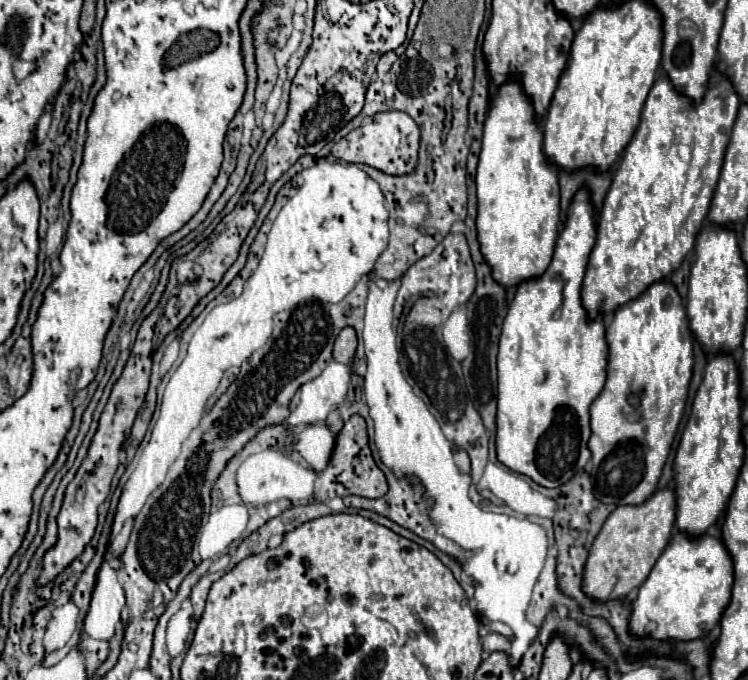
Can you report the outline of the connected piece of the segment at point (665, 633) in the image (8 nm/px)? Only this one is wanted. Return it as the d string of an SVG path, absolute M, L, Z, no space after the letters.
M676 533L648 579L640 585L638 597L632 603L628 631L634 637L694 641L710 633L730 601L732 589L732 559L720 539L704 535L690 539Z

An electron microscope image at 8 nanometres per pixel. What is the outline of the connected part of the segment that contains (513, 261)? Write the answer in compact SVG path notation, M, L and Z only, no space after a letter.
M508 81L496 93L494 105L486 115L482 153L478 161L478 243L484 259L492 269L492 279L502 287L518 287L528 279L540 277L550 261L558 239L560 223L560 189L558 189L558 167L548 165L542 153L542 127L536 123L536 113L528 97L524 97L520 83Z

